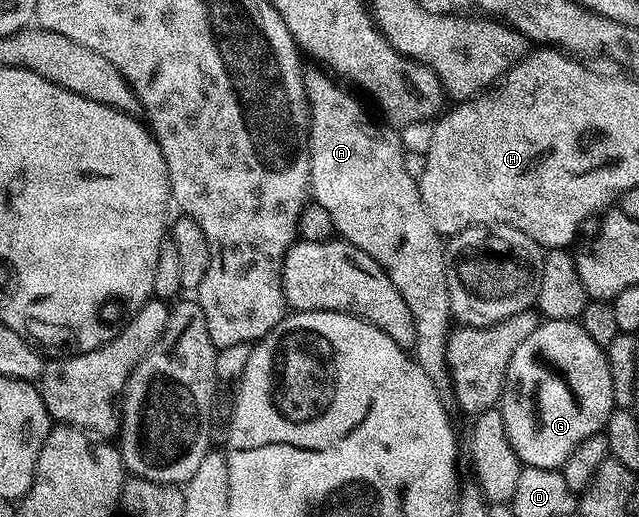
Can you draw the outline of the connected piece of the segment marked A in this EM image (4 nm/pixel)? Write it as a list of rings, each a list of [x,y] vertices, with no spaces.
[[[320,71],[303,72],[304,95],[308,99],[311,198],[330,213],[333,232],[378,261],[386,277],[394,281],[394,289],[402,293],[402,301],[406,301],[414,317],[416,363],[426,369],[426,377],[436,387],[447,388],[446,345],[448,323],[453,318],[445,240],[434,229],[426,205],[422,205],[420,185],[417,176],[408,172],[399,134],[375,127],[359,101]]]

